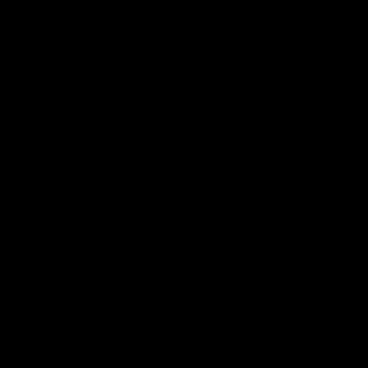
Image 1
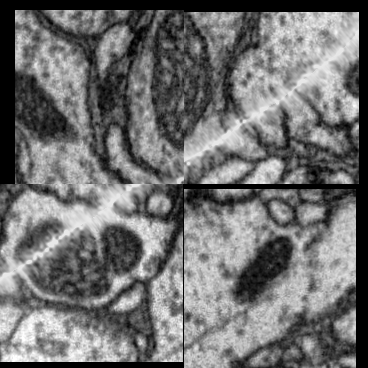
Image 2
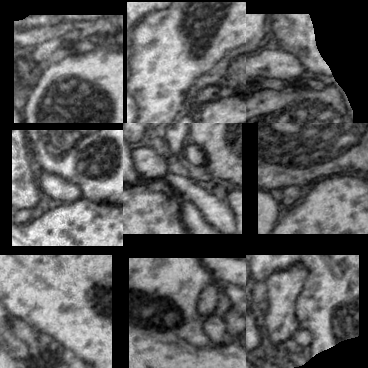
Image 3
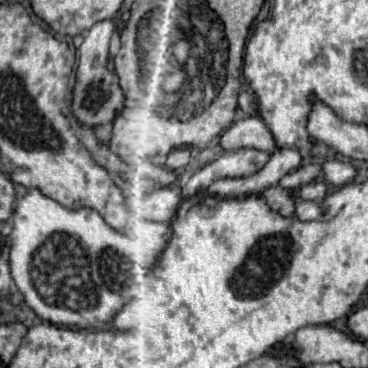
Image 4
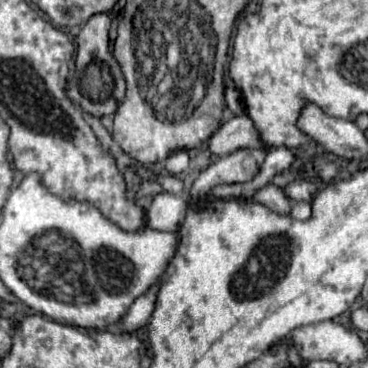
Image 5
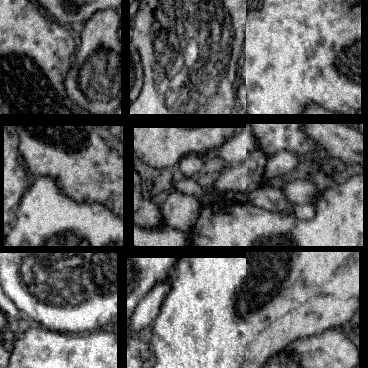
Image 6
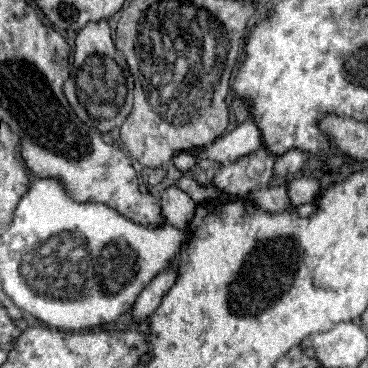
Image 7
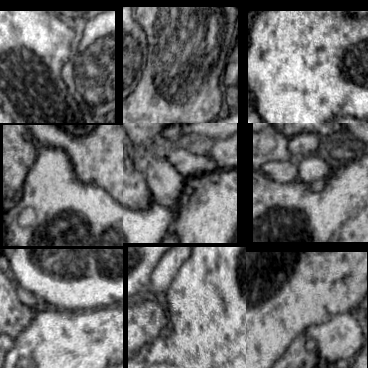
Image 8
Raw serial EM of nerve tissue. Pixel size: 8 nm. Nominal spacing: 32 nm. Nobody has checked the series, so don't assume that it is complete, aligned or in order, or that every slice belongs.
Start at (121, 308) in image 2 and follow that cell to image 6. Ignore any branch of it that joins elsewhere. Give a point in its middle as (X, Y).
(147, 312)

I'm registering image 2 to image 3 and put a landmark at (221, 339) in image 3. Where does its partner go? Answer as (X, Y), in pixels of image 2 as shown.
(319, 212)

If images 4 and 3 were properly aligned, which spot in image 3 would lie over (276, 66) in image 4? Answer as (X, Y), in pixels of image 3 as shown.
(336, 208)

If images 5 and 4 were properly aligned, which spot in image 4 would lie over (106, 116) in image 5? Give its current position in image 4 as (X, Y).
(103, 131)

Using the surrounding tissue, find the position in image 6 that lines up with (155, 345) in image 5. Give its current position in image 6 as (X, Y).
(157, 349)

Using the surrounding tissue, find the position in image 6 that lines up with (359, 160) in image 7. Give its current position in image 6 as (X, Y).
(353, 164)

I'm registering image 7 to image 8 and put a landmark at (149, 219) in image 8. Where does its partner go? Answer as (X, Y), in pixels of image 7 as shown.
(162, 240)

